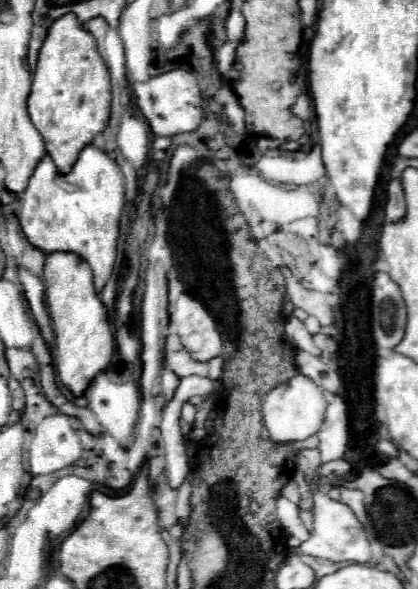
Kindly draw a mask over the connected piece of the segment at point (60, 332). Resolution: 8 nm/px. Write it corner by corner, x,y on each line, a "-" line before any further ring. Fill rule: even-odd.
50,252
46,254
44,274
46,282
46,304
52,316
56,348
54,348
54,366
56,374
72,394
80,396
88,384
100,374
114,352
114,336
110,332
106,306
94,290
92,268
74,252

